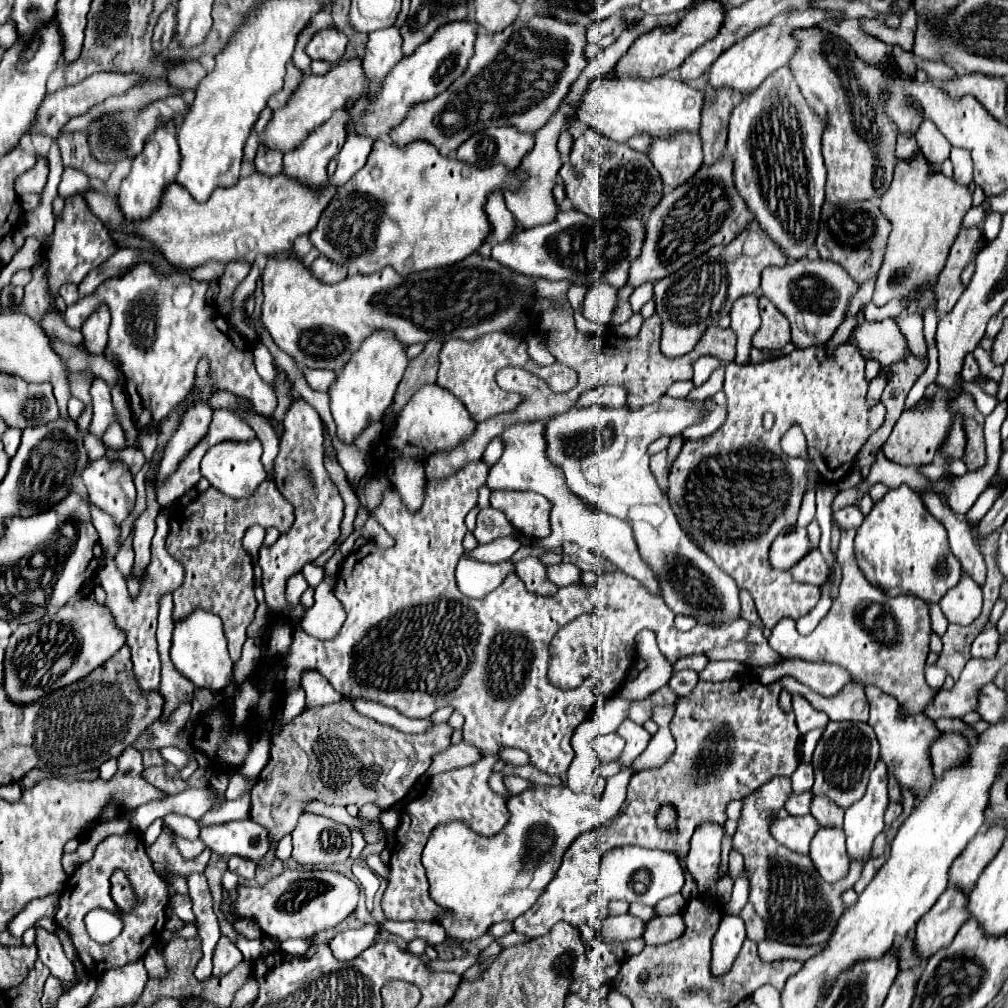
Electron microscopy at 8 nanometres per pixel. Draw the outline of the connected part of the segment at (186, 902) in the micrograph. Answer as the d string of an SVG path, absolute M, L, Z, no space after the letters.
M176 894L174 900L172 900L172 910L180 920L184 920L186 924L194 924L196 926L196 916L190 910L190 898L186 898L182 894Z

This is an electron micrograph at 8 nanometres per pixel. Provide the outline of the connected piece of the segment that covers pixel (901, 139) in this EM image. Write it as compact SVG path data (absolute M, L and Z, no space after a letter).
M898 132L898 144L896 144L896 158L902 162L908 162L912 156L920 152L914 134L900 134Z

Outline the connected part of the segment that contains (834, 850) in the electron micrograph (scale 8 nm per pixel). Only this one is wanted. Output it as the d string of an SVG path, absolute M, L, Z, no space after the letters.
M820 826L810 842L810 858L820 876L836 882L848 874L848 854L844 852L844 830Z

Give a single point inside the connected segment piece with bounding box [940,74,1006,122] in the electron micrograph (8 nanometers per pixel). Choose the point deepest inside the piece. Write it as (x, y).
(991, 92)

